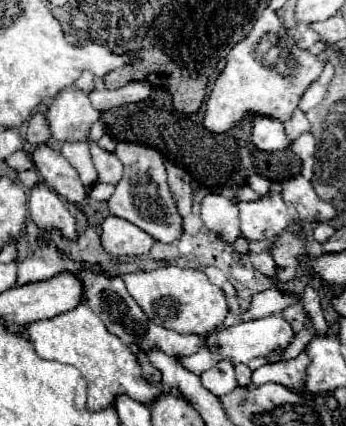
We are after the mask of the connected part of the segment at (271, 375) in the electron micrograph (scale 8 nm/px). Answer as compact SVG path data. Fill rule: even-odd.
M306 349L288 361L278 361L278 363L268 363L264 367L258 367L252 371L248 389L260 387L264 383L282 383L284 387L302 393L304 391L304 373L308 367L308 355Z

